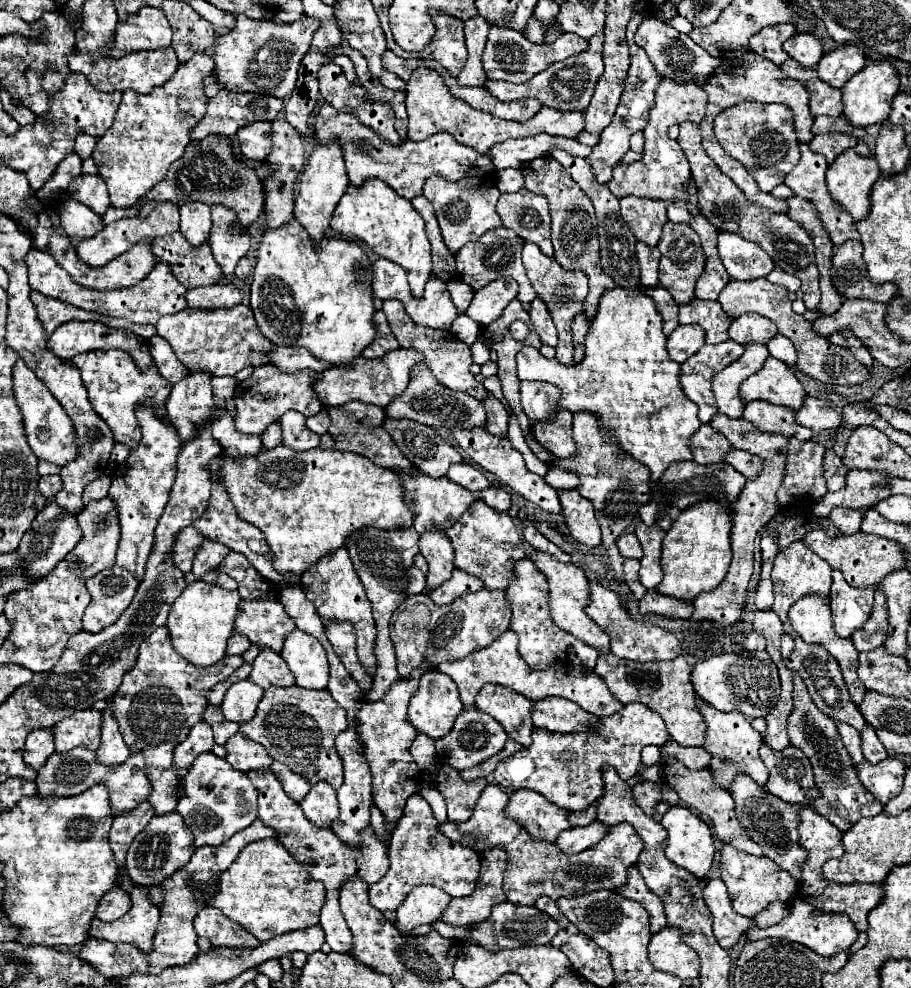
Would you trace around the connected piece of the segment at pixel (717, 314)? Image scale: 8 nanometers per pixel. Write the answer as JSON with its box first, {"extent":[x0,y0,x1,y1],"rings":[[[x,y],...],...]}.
{"extent":[679,300,731,344],"rings":[[[691,300],[689,304],[679,306],[681,324],[699,324],[707,334],[707,344],[725,342],[731,318],[725,314],[719,302],[709,300]]]}

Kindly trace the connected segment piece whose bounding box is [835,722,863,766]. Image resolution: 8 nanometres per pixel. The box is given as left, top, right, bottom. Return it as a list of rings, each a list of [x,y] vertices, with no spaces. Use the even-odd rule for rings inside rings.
[[[835,722],[837,728],[839,728],[839,734],[843,738],[843,744],[847,748],[847,752],[851,754],[851,760],[855,766],[859,766],[863,762],[863,752],[861,752],[861,740],[859,740],[859,732],[853,728],[853,726],[847,726],[847,724],[841,724],[841,722]]]

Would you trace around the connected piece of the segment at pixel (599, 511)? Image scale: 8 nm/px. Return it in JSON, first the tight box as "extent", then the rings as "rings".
{"extent":[551,412,649,582],"rings":[[[589,412],[573,414],[571,432],[573,432],[577,452],[569,458],[555,456],[551,460],[551,464],[561,470],[569,470],[569,472],[577,474],[579,494],[593,502],[597,522],[603,532],[603,546],[605,546],[611,566],[615,570],[615,578],[619,582],[623,582],[623,560],[625,558],[617,550],[615,542],[617,542],[617,536],[621,536],[623,530],[637,518],[637,510],[641,508],[641,504],[649,502],[649,470],[643,464],[639,464],[637,460],[633,460],[631,456],[625,456],[625,452],[621,452],[613,444],[611,438],[605,440],[605,436],[601,436],[601,432],[597,432],[597,418],[589,416]]]}

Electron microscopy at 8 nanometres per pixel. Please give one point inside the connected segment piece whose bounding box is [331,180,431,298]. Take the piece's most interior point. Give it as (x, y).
(388, 224)

